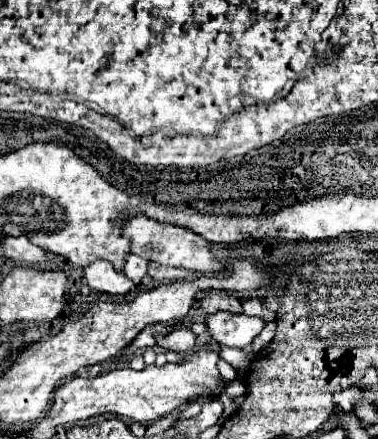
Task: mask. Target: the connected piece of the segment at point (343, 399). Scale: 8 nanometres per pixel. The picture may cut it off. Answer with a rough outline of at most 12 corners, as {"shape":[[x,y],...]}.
{"shape":[[352,387],[334,395],[334,405],[347,412],[362,400],[362,390]]}

